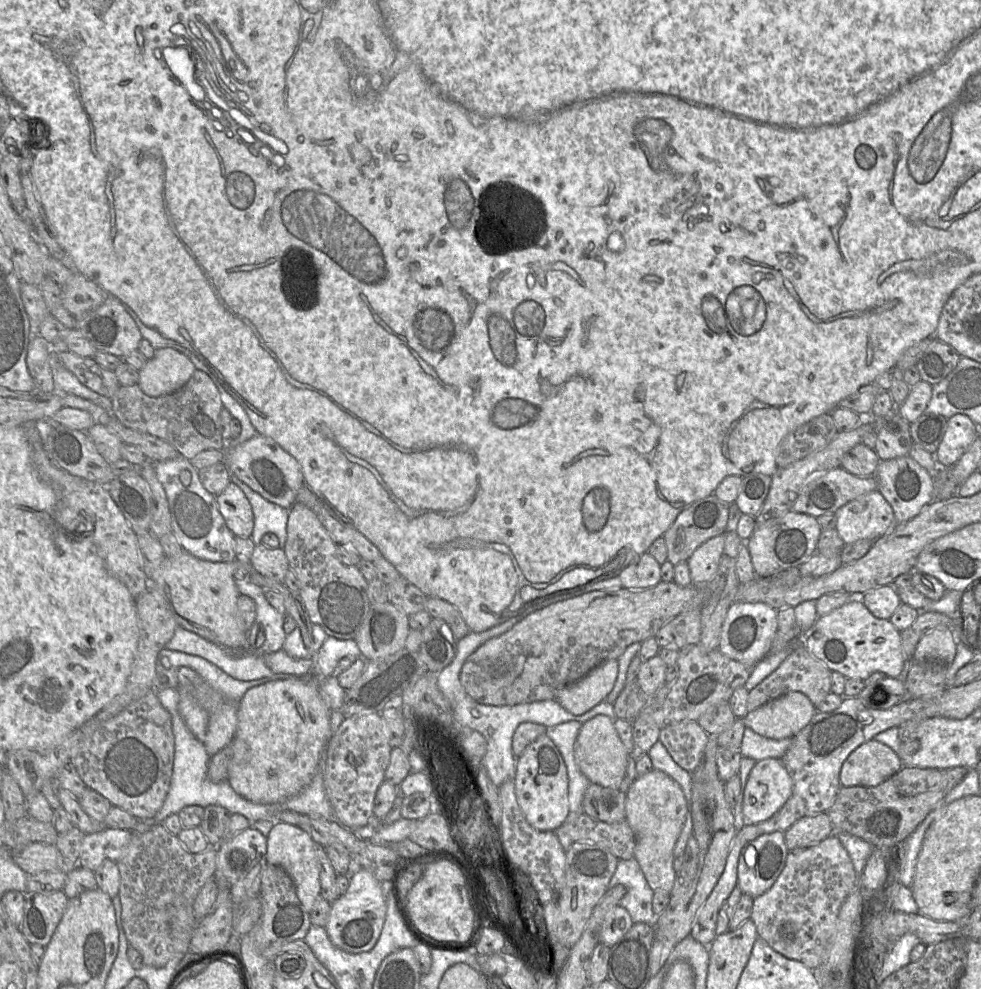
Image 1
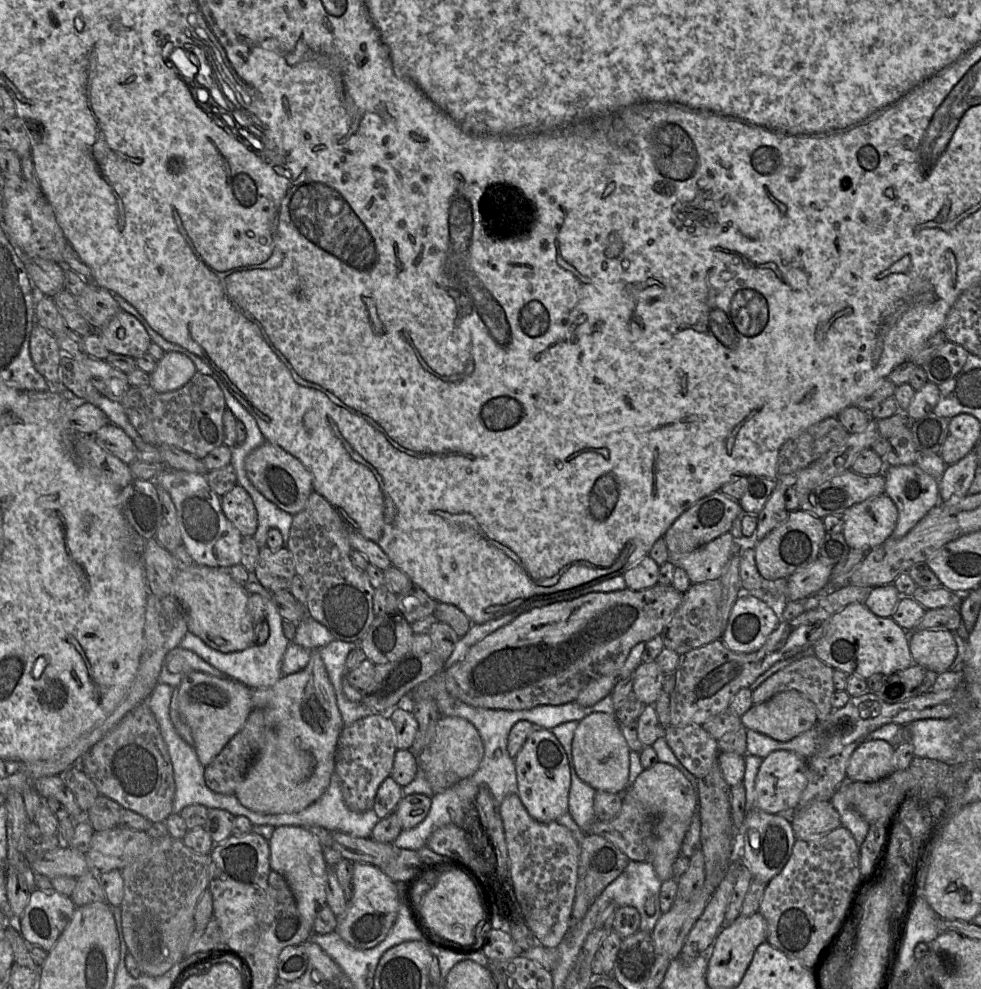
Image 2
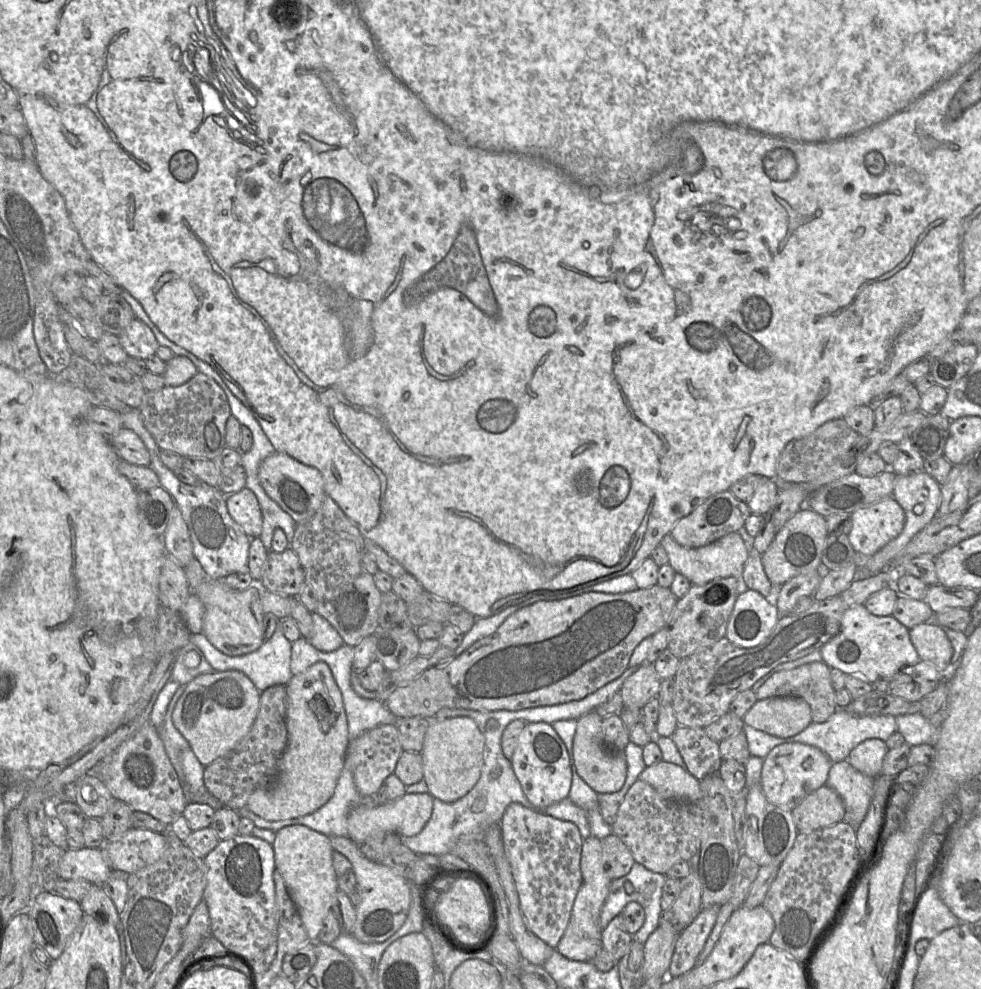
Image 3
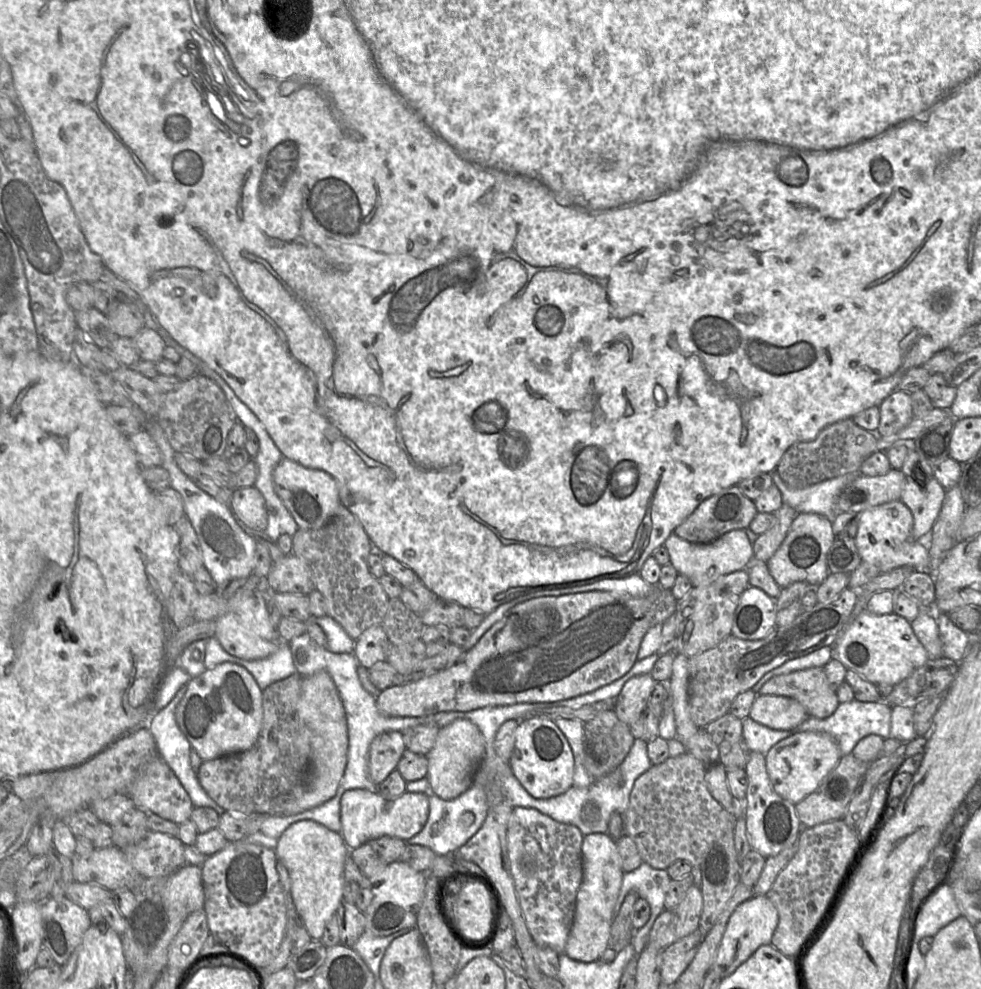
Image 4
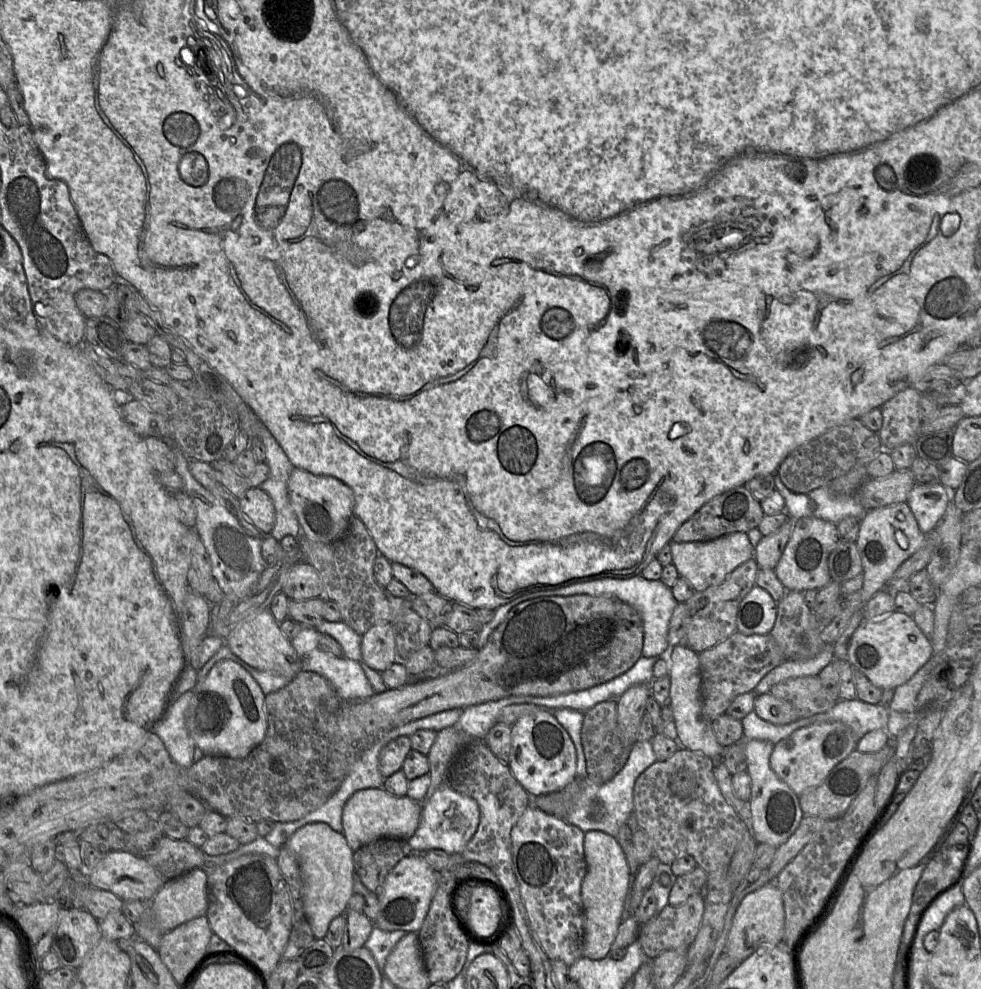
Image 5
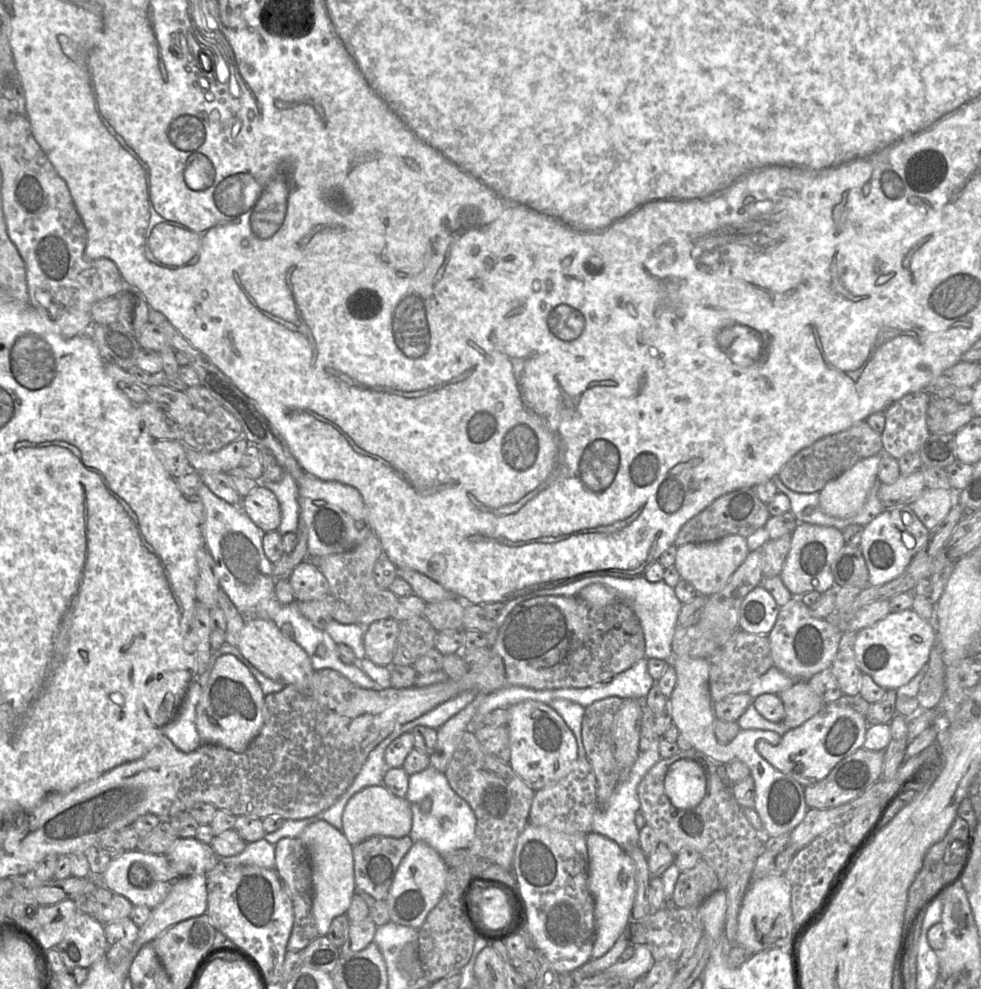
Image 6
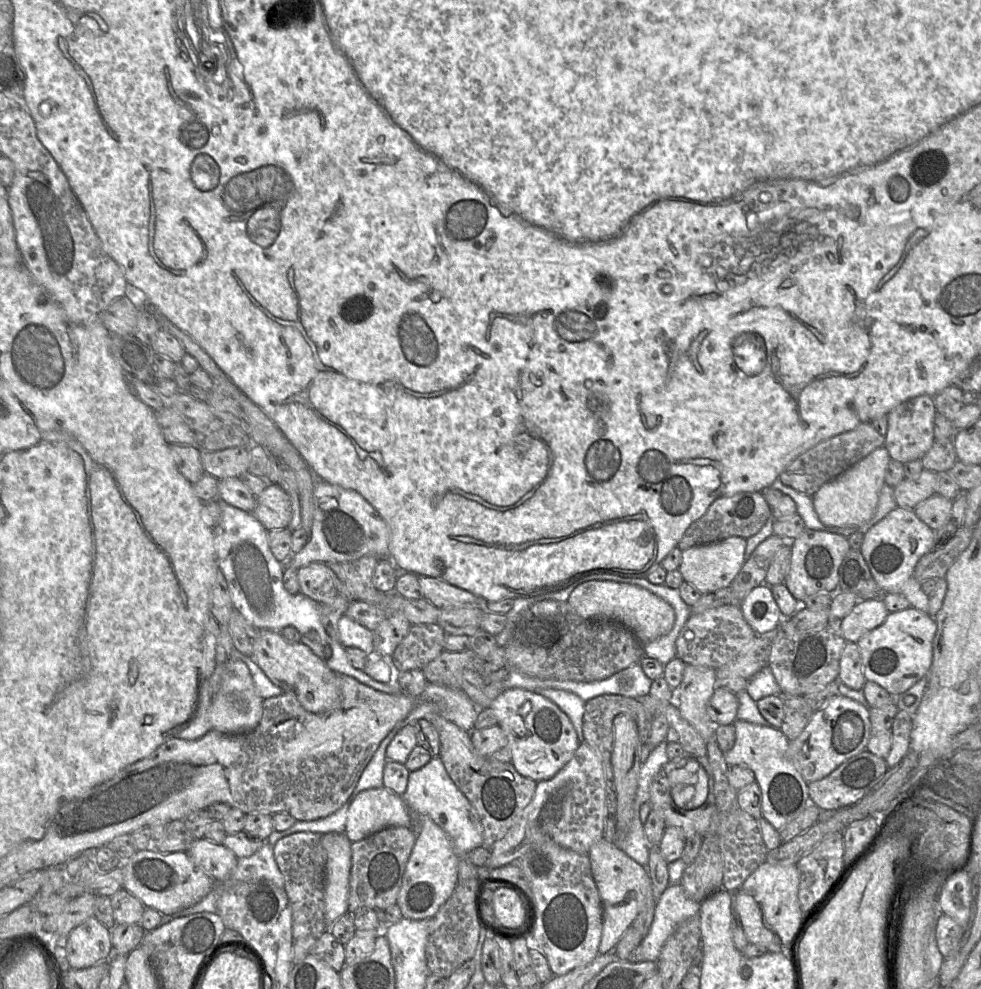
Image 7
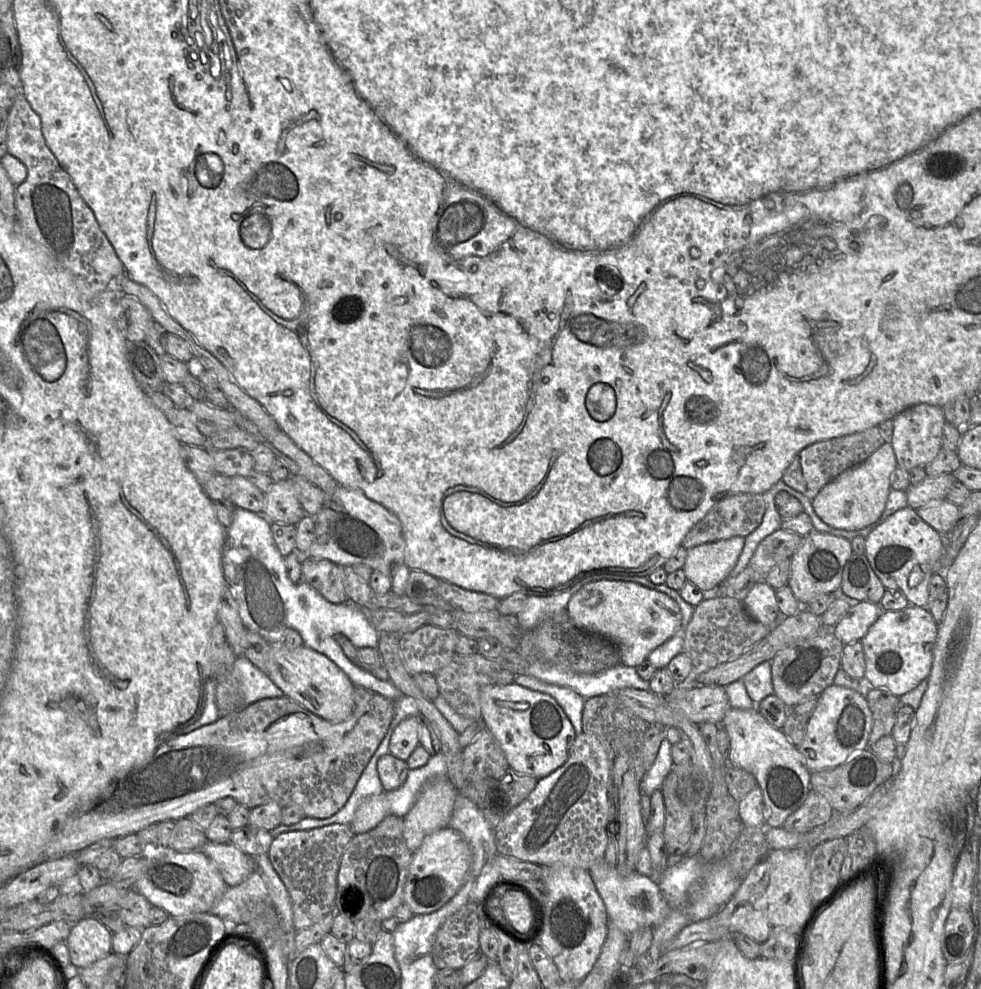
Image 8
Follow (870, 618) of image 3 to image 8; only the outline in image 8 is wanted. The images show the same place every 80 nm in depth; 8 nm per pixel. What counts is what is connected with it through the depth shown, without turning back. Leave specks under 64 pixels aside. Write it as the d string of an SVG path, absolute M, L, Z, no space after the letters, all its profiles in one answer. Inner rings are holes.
M909 604L896 611L883 611L860 640L865 654L865 678L870 687L888 689L898 698L927 679L933 661L937 623L929 610Z

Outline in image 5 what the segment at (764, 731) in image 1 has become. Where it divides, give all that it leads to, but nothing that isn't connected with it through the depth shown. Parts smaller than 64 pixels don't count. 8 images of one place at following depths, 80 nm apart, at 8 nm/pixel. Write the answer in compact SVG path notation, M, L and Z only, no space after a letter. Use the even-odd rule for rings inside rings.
M770 693L756 696L754 711L761 719L775 725L785 725L798 720L798 714L791 702Z

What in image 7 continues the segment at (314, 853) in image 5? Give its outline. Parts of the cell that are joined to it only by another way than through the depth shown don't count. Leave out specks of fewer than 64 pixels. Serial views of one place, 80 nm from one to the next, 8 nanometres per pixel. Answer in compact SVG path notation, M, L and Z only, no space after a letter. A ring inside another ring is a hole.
M329 832L322 837L327 852L324 889L326 929L348 911L351 843L344 832Z

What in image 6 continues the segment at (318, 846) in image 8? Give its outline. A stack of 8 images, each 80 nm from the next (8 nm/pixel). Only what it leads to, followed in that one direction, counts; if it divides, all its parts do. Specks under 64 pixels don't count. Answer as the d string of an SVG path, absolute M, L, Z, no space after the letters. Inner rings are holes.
M282 838L275 845L275 869L283 881L293 904L293 928L287 951L304 950L318 935L312 912L312 871L307 848L296 838Z

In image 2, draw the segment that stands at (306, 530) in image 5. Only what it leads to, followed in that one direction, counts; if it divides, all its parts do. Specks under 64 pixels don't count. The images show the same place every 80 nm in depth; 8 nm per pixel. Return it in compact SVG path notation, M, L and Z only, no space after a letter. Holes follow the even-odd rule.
M268 440L248 454L245 470L249 480L267 499L292 516L305 508L314 491L313 476L306 466L284 448Z

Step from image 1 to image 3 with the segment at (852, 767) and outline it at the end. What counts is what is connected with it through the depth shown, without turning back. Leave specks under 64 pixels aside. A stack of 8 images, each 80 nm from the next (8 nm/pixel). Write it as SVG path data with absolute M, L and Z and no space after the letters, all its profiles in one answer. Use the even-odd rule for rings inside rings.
M877 738L867 739L850 752L847 760L859 772L876 778L881 774L883 759L888 750L885 741Z

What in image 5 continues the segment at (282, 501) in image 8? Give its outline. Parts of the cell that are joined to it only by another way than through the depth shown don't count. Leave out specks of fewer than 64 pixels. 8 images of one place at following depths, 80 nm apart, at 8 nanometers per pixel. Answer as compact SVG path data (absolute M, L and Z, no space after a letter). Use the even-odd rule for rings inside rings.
M250 487L239 498L242 512L257 529L270 534L275 524L275 507L261 487Z

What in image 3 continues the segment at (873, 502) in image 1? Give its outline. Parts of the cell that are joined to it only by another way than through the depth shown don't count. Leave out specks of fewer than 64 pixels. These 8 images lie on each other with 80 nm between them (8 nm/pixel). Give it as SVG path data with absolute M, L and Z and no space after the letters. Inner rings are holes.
M885 497L851 513L849 541L859 556L877 553L903 530L905 512L892 497Z

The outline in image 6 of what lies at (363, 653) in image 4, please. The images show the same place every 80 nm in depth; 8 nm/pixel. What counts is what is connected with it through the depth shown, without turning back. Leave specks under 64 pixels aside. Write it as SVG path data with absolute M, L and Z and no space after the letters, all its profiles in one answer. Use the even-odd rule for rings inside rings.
M390 618L374 621L365 627L363 642L366 658L379 666L393 666L399 631L399 622Z

